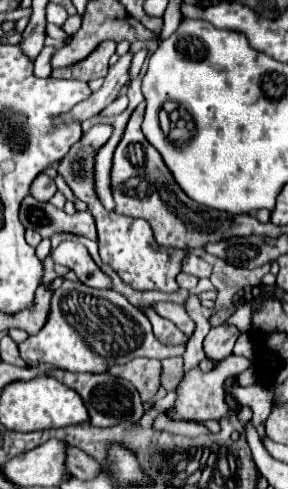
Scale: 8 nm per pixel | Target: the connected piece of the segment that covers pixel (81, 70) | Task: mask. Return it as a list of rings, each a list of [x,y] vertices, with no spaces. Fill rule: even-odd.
[[[104,41],[88,59],[76,63],[74,67],[62,67],[62,69],[54,69],[50,77],[54,79],[80,79],[80,81],[94,81],[100,77],[106,77],[108,73],[108,59],[112,57],[116,49],[114,41]]]

